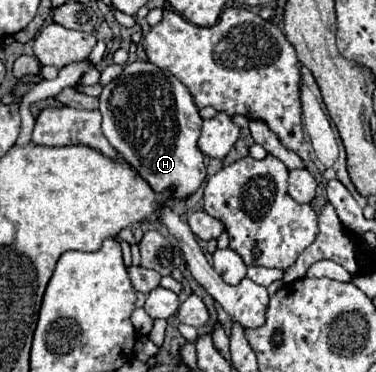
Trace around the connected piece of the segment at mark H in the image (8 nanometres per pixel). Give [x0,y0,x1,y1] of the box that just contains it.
[99,61,205,199]

